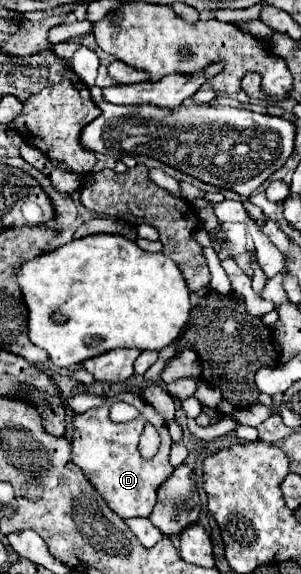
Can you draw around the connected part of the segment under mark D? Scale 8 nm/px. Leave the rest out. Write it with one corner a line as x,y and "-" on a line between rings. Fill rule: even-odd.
121,392
121,400
127,402
127,404
131,404
131,406
135,406
141,412
141,418
137,418
133,422
125,422
125,424
115,424
115,422
109,420
109,404
103,404
99,408
91,408
85,414
75,414
75,418
73,418
73,422
75,422
73,424
73,462
89,476
89,480
93,482
93,486
97,488
97,492
101,492
101,496
105,498
107,506
113,512
117,512
121,518
131,518
131,516
145,516
147,518
147,516
151,516
153,506
157,502
157,490
159,490
159,486
173,474
173,466
169,464
169,448
171,448
173,440
171,440
171,436
167,432
165,420
153,410
151,404
147,404
143,398
139,398
133,392
-
145,422
151,422
157,428
159,436
161,436
159,452
151,460
141,458
139,448
137,448
139,436
141,436
141,432
145,428

